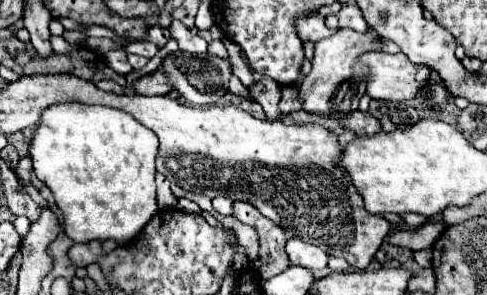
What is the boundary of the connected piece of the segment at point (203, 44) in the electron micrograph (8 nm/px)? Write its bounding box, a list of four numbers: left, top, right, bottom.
[171,21,207,55]

